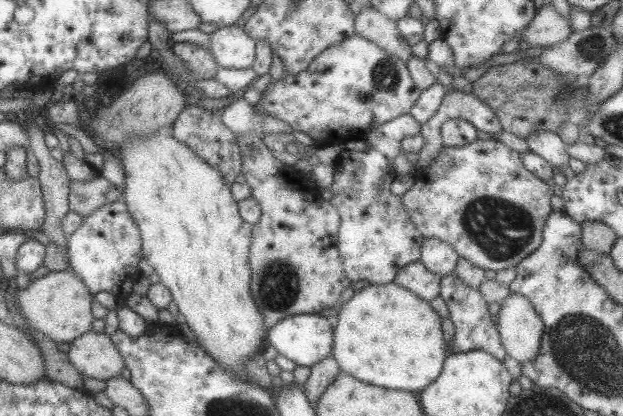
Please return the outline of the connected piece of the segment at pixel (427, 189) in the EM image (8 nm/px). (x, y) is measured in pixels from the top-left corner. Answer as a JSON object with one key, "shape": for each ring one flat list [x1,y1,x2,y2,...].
{"shape":[[495,137,463,147,443,147,439,156,421,172,402,200,410,220,426,239,437,238,451,245,469,263,493,271,515,267,541,245,542,233,552,212,552,187,525,167,521,154]]}

